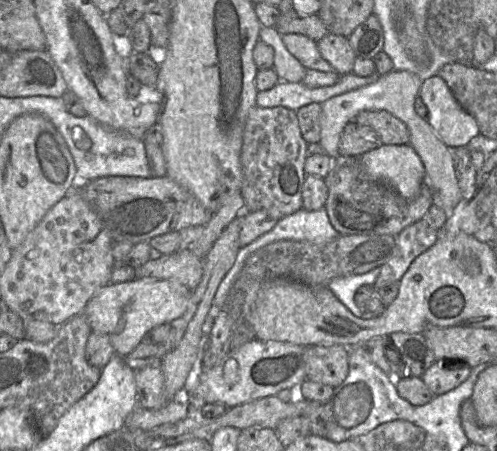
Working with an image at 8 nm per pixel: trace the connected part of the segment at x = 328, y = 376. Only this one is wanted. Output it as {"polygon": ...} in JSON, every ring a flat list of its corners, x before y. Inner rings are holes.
{"polygon":[[342,345,308,346,304,361,306,379,336,388,349,372,349,349]]}

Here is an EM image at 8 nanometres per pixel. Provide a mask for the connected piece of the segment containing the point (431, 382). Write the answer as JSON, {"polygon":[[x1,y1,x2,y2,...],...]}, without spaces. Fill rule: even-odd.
{"polygon":[[459,360,436,361,421,378,434,396,442,395,464,382,469,377,471,368]]}

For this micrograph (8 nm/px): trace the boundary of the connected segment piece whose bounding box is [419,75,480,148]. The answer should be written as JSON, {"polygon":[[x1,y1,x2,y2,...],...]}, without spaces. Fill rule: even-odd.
{"polygon":[[438,75,422,82,419,97,428,109,429,124,449,148,466,147,480,134,474,117,462,108]]}

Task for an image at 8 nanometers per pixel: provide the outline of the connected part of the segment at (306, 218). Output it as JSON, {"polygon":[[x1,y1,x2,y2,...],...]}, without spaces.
{"polygon":[[325,206,316,211,300,209,299,211,296,211,288,216,282,217,270,231,264,233,254,241,239,249,233,266,226,273,216,291,213,299,213,307,224,307,230,289,241,272,247,258,258,249,279,240,302,240,315,244,322,244,335,239,338,235,338,232,335,230,329,220]]}

